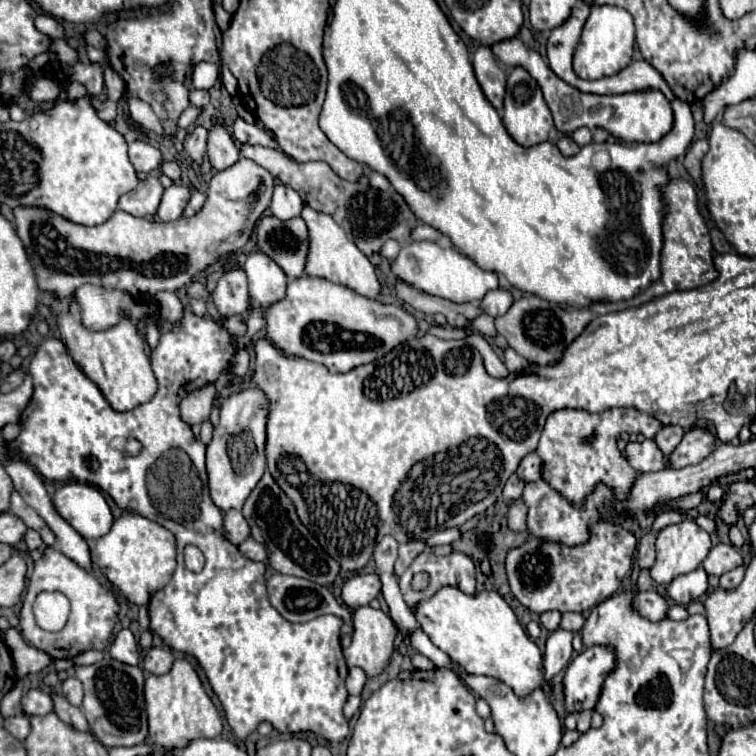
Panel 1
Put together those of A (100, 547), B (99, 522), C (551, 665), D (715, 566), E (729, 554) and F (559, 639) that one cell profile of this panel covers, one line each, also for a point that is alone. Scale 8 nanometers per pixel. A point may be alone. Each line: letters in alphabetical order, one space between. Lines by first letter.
A
B
C F
D E

